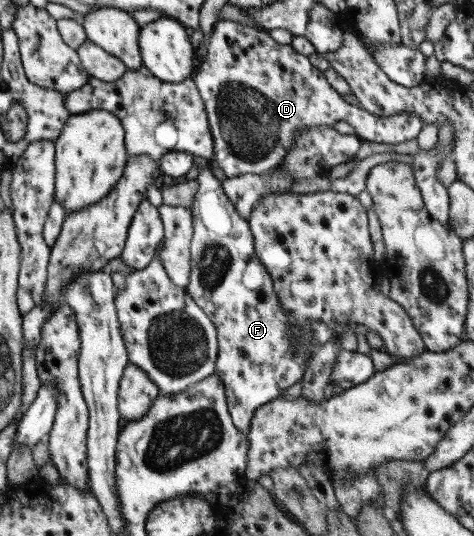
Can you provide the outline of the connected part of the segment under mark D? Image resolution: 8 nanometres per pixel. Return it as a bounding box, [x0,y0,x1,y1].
[193,20,423,178]

